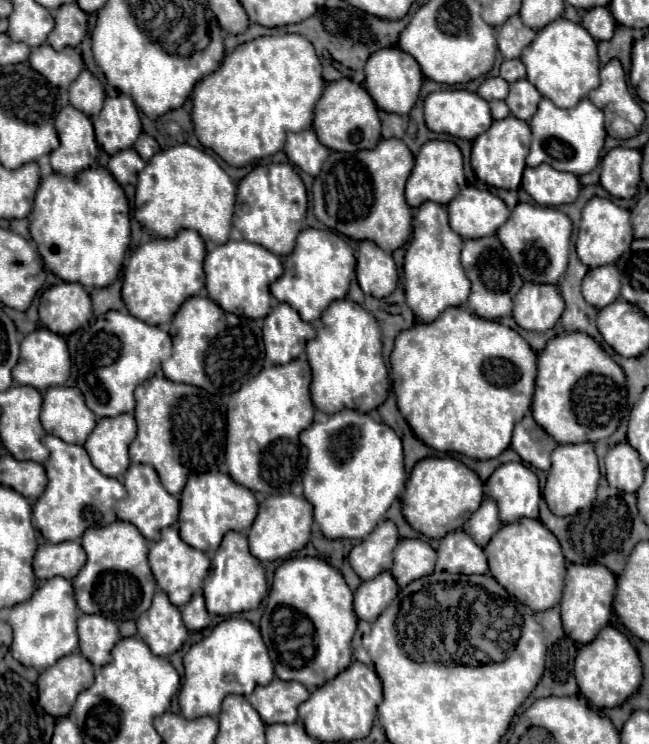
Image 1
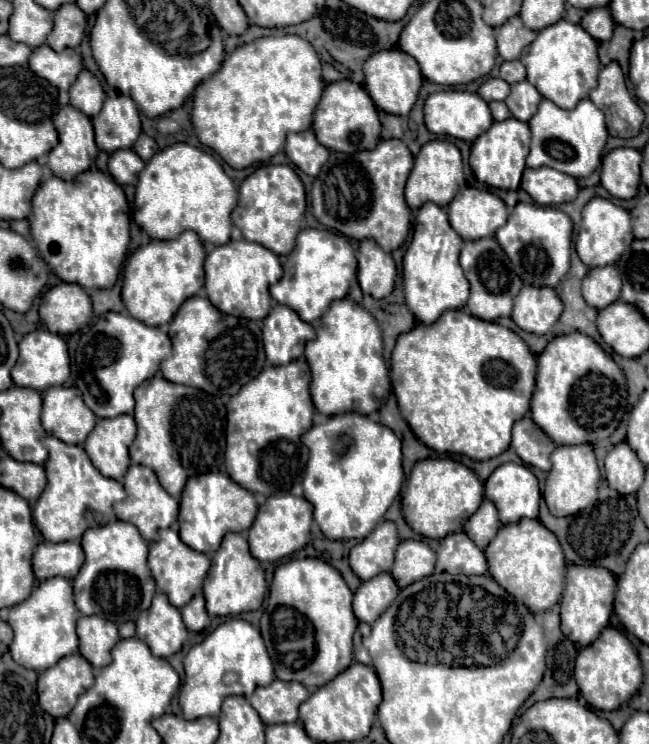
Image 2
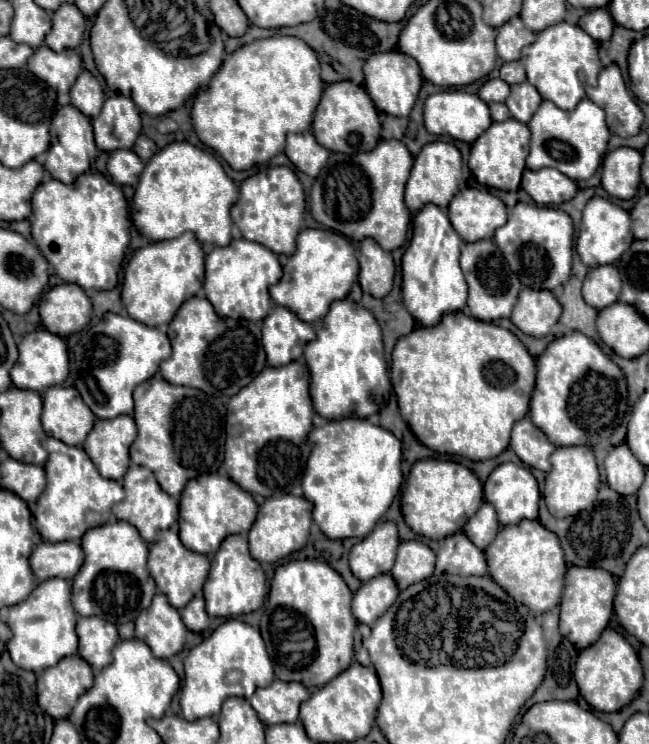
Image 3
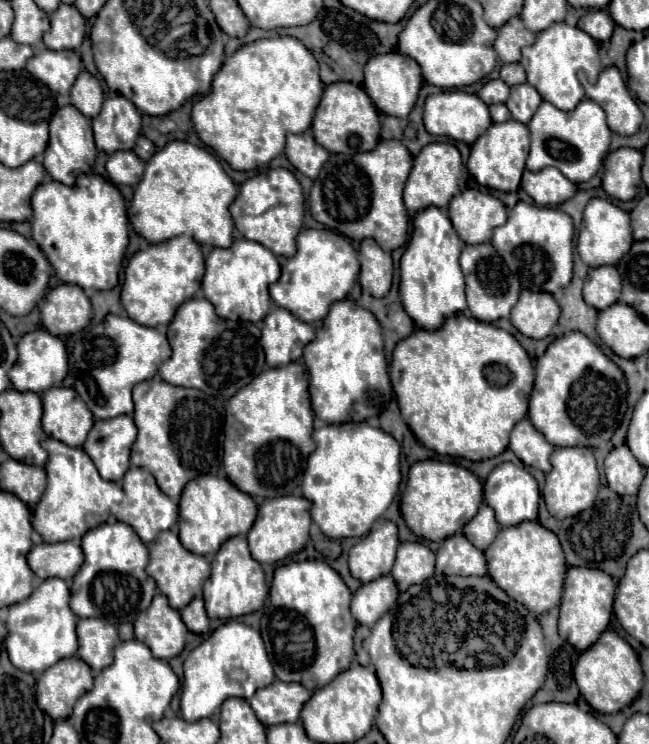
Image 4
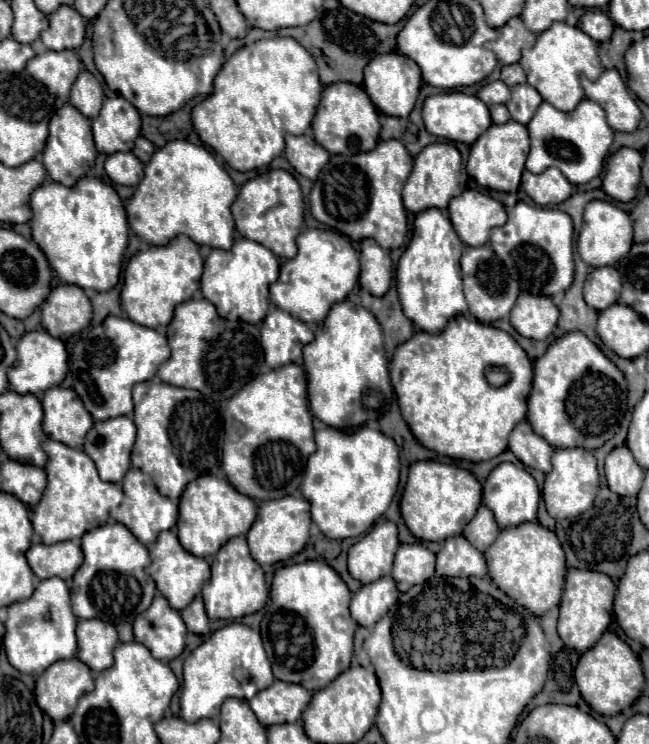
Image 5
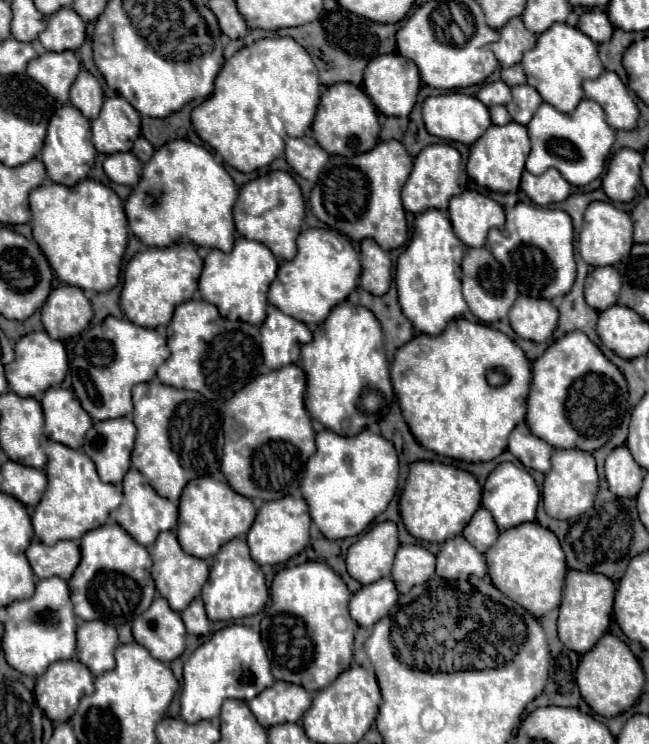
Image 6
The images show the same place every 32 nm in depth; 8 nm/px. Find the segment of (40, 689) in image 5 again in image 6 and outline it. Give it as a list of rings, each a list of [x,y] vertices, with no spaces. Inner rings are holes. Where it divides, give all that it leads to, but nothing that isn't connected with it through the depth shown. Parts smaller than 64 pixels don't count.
[[[80,660],[52,664],[36,678],[36,704],[52,722],[66,722],[84,694],[92,694],[92,672]]]

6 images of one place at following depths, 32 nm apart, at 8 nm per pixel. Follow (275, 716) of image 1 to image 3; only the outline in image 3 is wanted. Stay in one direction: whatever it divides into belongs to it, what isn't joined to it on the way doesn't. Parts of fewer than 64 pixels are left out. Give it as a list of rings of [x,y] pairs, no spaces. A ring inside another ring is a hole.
[[[274,680],[266,688],[258,688],[250,698],[252,708],[258,712],[258,718],[270,724],[296,722],[298,708],[304,700],[308,700],[310,692],[300,682],[282,682]]]

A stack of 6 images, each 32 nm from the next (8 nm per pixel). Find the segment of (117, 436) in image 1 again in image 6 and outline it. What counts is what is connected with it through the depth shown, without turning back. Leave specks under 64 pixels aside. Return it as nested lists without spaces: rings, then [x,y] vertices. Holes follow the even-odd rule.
[[[128,416],[94,422],[86,432],[84,452],[96,464],[100,478],[108,484],[120,484],[130,468],[130,452],[136,438],[136,426]]]

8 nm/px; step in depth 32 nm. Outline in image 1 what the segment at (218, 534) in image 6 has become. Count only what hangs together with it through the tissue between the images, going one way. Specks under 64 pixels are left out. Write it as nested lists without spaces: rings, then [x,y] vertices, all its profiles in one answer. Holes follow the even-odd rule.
[[[206,472],[192,474],[180,496],[180,538],[196,550],[214,552],[226,532],[248,532],[258,512],[258,502],[252,490],[236,484],[228,474]]]

